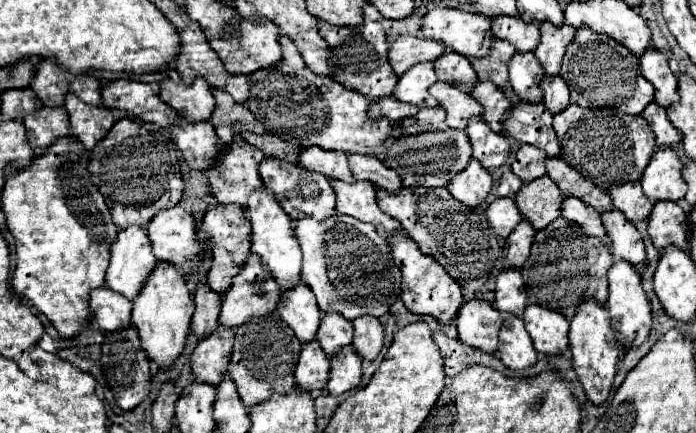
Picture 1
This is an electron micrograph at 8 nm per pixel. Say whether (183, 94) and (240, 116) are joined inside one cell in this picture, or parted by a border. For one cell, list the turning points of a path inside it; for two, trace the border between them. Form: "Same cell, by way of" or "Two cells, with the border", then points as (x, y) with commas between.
Two cells, with the border (210, 122), (212, 113), (214, 113), (216, 108), (216, 100), (214, 99), (213, 91), (211, 90), (211, 88)

